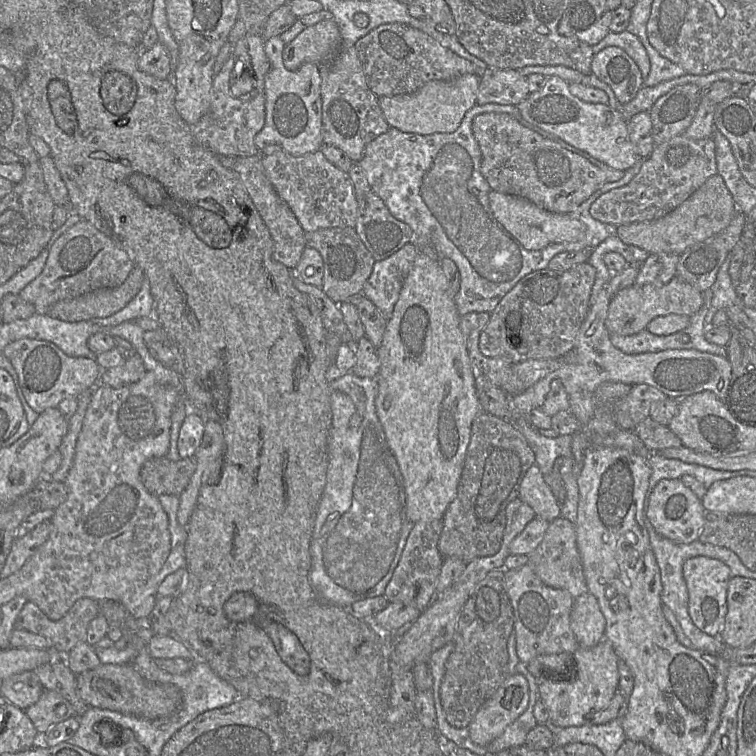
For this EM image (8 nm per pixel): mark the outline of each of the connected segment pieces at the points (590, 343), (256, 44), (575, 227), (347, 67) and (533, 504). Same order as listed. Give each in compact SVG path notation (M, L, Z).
M607 283L597 294L594 304L590 306L578 331L574 347L577 362L561 366L528 389L510 397L511 405L515 409L526 415L533 409L539 409L550 396L558 393L551 390L551 382L554 379L561 381L561 387L569 395L579 390L594 393L605 382L621 382L629 385L648 384L673 399L681 399L702 391L711 391L725 403L732 371L727 357L694 349L669 349L641 354L626 354L620 351L611 343L610 335L605 328L611 297Z
M246 35L239 39L234 47L233 53L236 58L251 62L253 78L256 81L256 89L253 87L250 93L241 98L251 98L259 91L263 91L263 80L270 69L270 62L265 54L265 40L262 36Z
M491 190L489 202L495 218L527 250L540 250L552 243L574 242L586 231L586 226L573 215L547 211L520 196Z
M341 44L338 51L319 66L319 71L321 76L323 144L339 148L353 162L358 163L364 155L367 144L390 128L380 108L379 100L367 84L355 46Z
M536 463L527 470L521 482L519 498L534 510L537 517L547 522L560 517L560 503L545 483Z

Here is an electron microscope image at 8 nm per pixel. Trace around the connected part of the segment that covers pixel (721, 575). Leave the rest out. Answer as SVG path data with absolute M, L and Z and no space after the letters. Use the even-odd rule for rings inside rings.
M696 556L683 564L683 578L688 591L688 612L693 624L702 632L718 637L727 614L727 590L732 578L730 568L720 560Z

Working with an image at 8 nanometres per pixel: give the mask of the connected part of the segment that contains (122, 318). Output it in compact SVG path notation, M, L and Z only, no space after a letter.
M144 279L138 294L120 311L105 318L95 318L91 322L101 326L117 326L126 321L153 316L154 301L148 279Z

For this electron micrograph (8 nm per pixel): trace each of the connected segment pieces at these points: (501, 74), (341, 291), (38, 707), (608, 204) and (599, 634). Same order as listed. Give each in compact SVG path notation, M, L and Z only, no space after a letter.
M487 67L480 75L477 104L518 105L529 94L528 79L519 70Z
M355 227L323 228L305 232L305 244L316 249L322 256L324 265L324 293L335 303L348 301L352 296L363 294L363 287L370 276L375 259L368 251Z
M44 689L37 702L25 710L39 735L44 735L53 725L75 715L71 703L60 693Z
M682 133L655 145L631 181L599 196L590 213L593 218L614 226L656 220L681 205L715 174L717 160L713 138L694 139Z
M586 592L574 599L570 628L579 646L590 648L604 640L605 618L597 599Z

